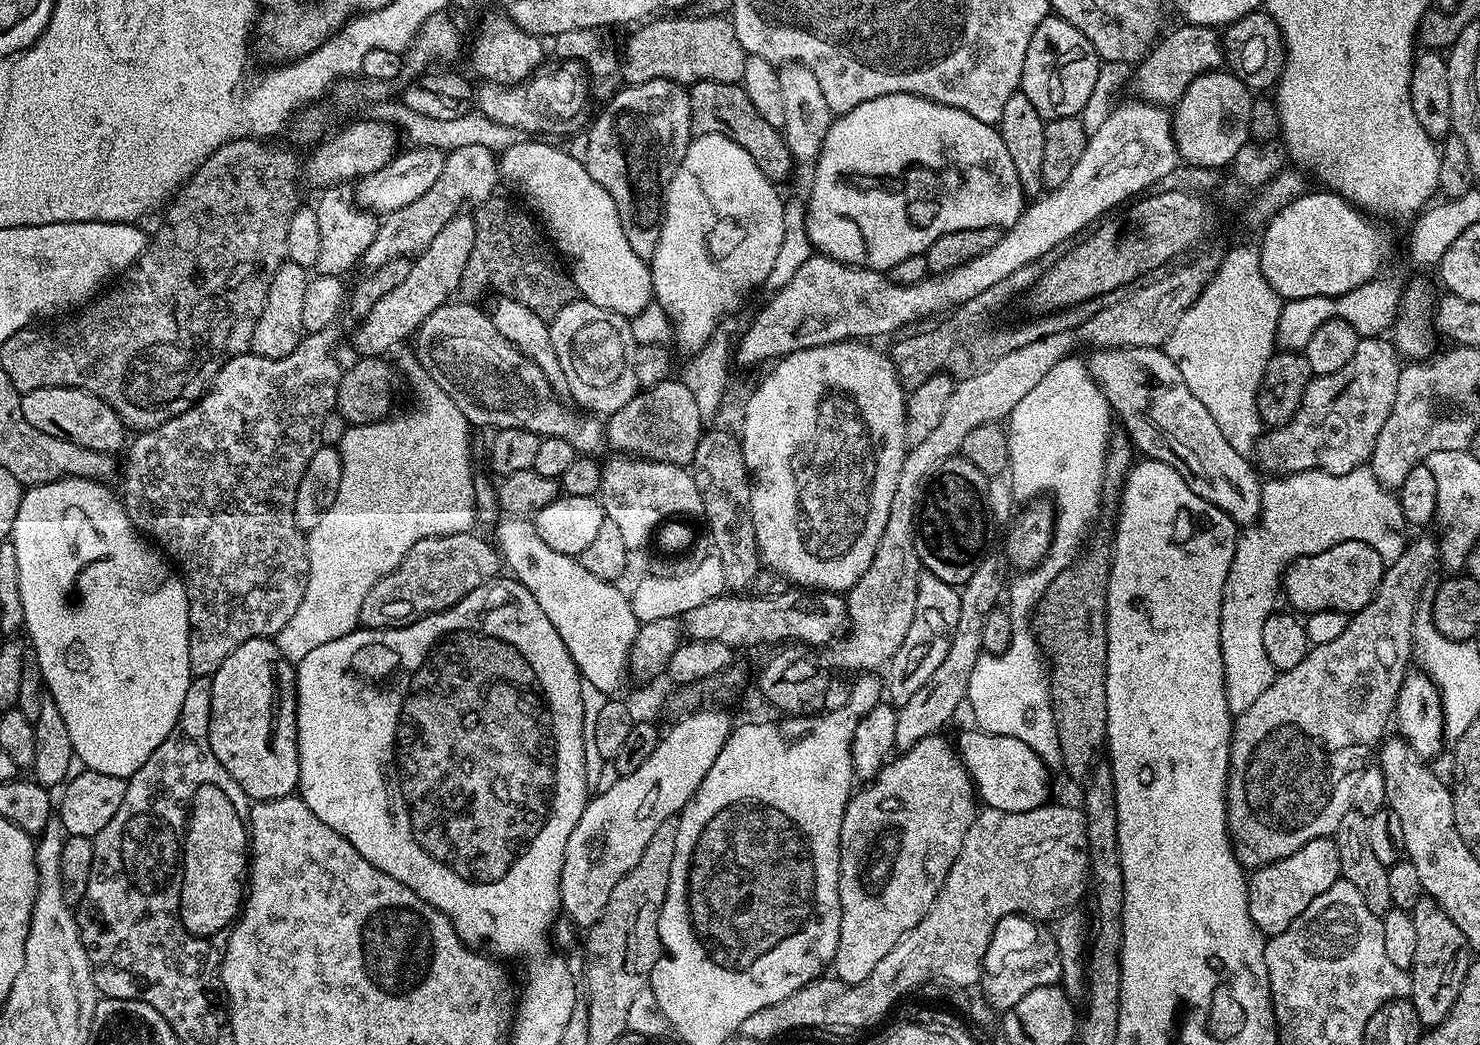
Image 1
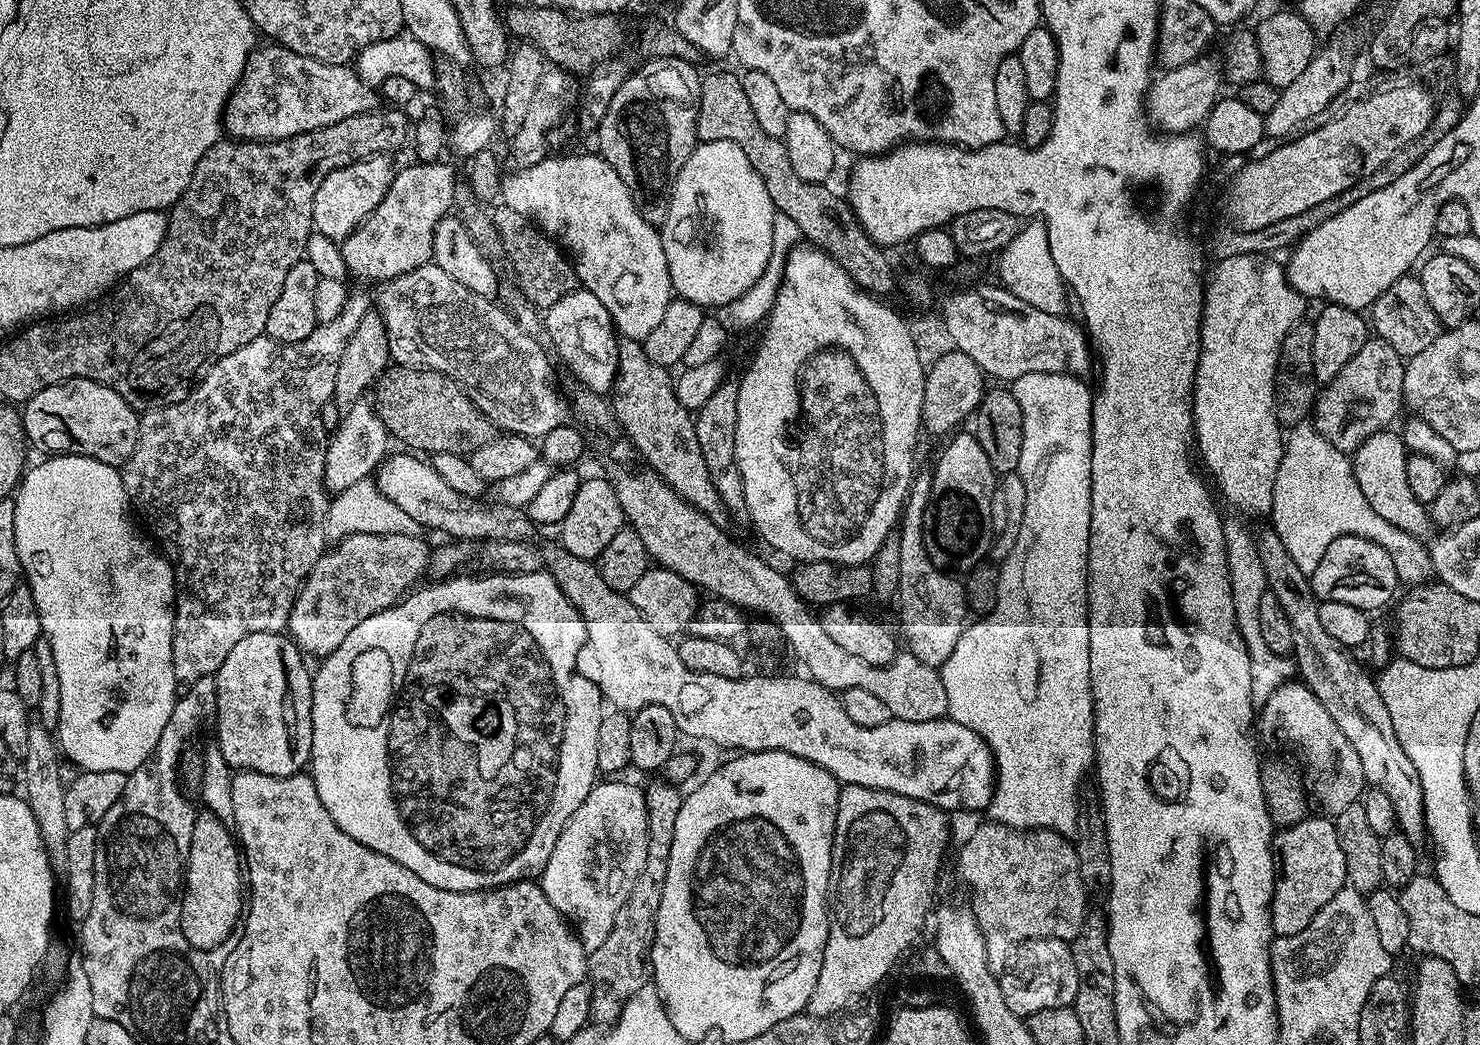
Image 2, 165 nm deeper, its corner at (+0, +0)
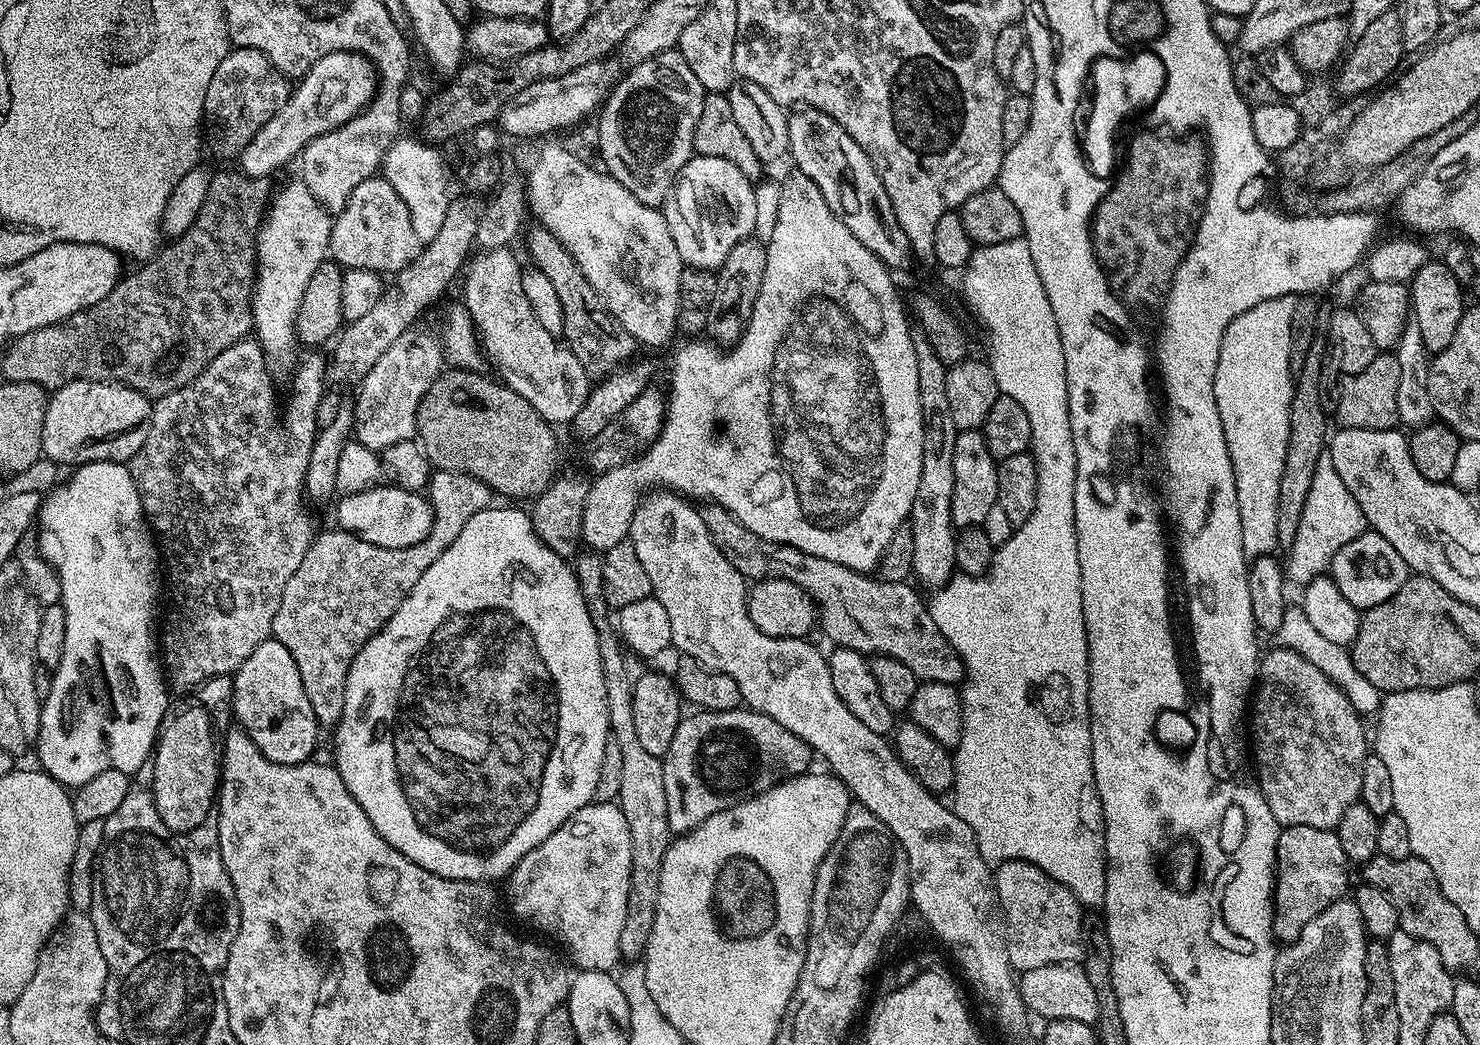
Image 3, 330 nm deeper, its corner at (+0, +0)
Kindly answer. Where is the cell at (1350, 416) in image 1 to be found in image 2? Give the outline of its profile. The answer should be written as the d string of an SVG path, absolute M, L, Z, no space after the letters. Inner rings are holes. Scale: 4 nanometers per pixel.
M1369 338L1362 350L1358 350L1358 354L1354 354L1354 358L1350 358L1350 362L1342 366L1342 370L1338 370L1332 381L1319 389L1314 409L1314 423L1322 438L1338 446L1338 450L1351 454L1358 446L1362 446L1362 442L1366 442L1366 438L1370 438L1376 432L1385 431L1391 425L1388 423L1399 414L1404 404L1404 366L1405 361L1394 350L1394 346L1379 338Z

